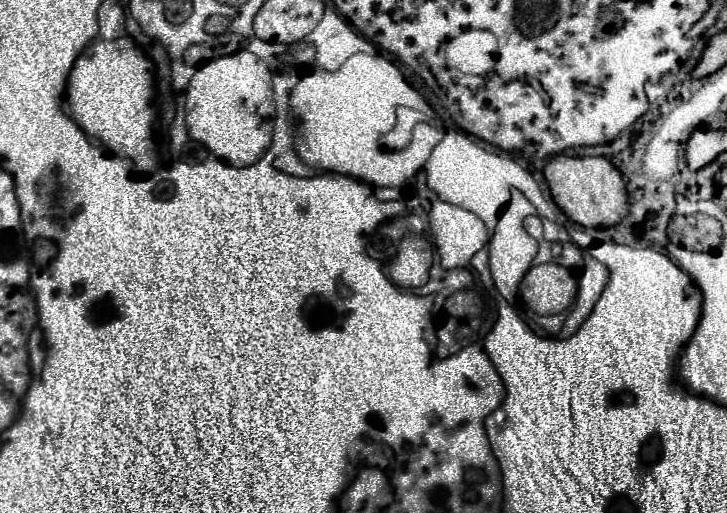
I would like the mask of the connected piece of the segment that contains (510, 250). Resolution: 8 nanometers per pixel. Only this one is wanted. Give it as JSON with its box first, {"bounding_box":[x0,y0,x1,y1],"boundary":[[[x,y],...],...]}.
{"bounding_box":[489,189,537,305],"boundary":[[[513,189],[511,191],[511,201],[505,209],[505,213],[501,215],[497,227],[495,227],[495,235],[493,239],[489,241],[489,269],[491,269],[491,277],[499,289],[499,293],[511,303],[515,305],[517,303],[517,289],[519,289],[519,283],[521,279],[525,277],[525,273],[529,271],[531,267],[531,261],[537,253],[537,249],[531,249],[531,245],[527,243],[537,243],[533,241],[533,237],[529,237],[529,233],[523,229],[523,219],[527,215],[537,215],[535,207],[531,205],[531,201],[519,191],[519,189]]]}

